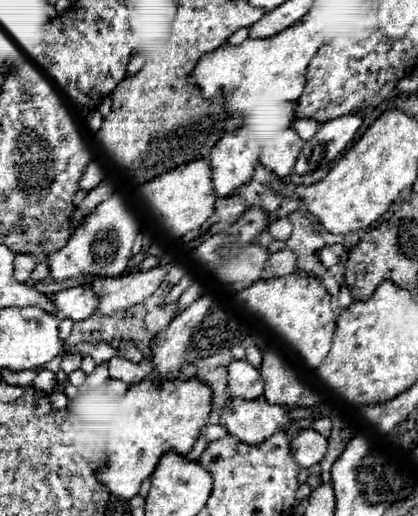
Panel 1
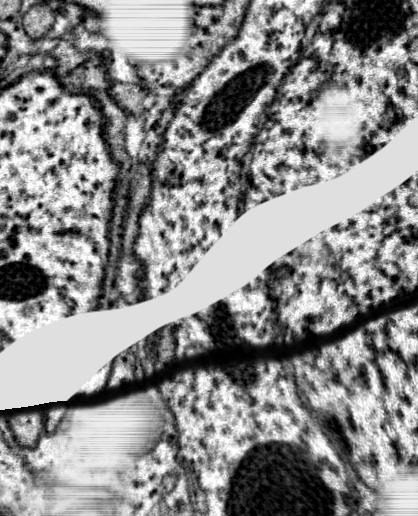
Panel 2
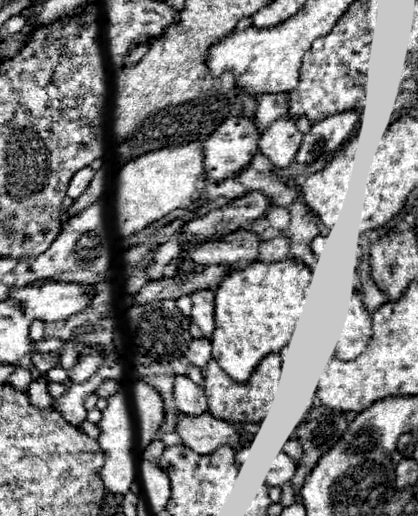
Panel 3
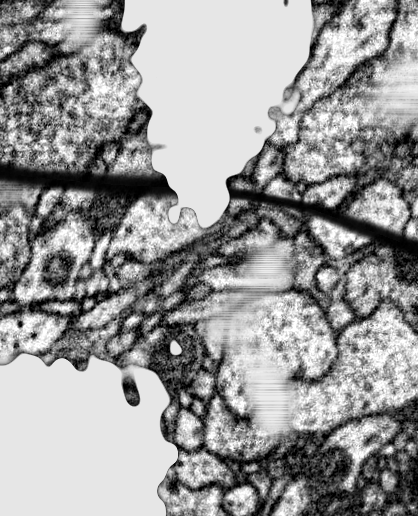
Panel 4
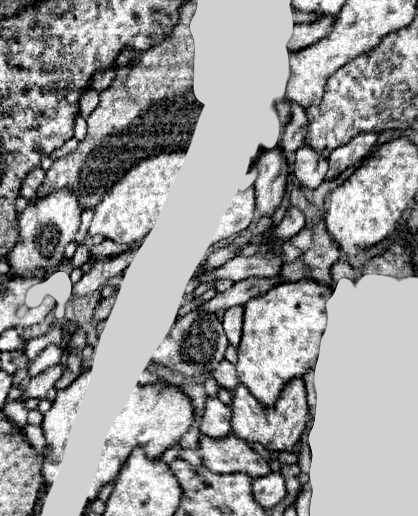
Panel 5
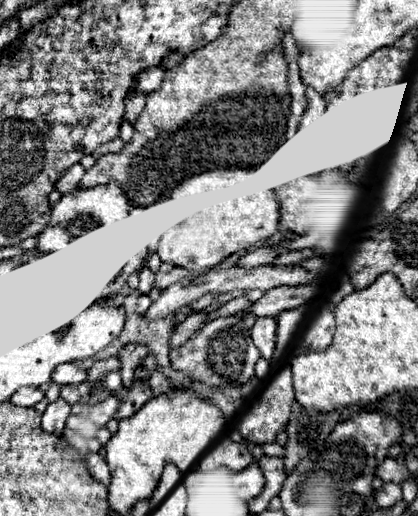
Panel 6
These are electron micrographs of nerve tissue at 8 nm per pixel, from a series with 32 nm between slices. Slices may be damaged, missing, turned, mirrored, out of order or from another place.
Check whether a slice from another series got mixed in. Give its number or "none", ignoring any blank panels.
2

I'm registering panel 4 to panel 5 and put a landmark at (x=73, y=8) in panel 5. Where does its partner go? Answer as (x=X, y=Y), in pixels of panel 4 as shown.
(x=83, y=69)

